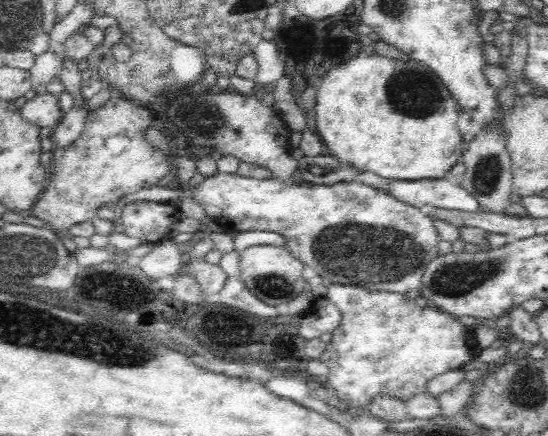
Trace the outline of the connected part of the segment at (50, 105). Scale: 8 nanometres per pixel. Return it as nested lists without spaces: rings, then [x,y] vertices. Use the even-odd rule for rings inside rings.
[[[39,92],[31,100],[21,107],[22,117],[39,128],[55,128],[62,121],[63,112],[60,110],[58,98],[46,93]]]

